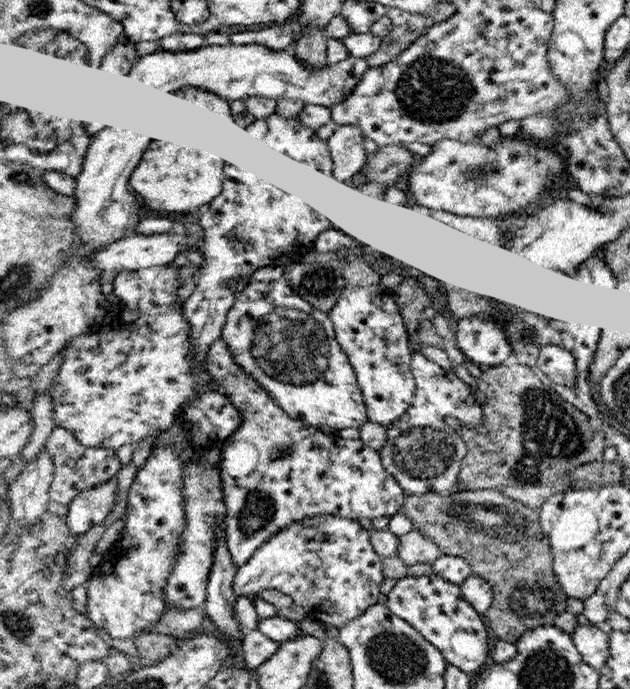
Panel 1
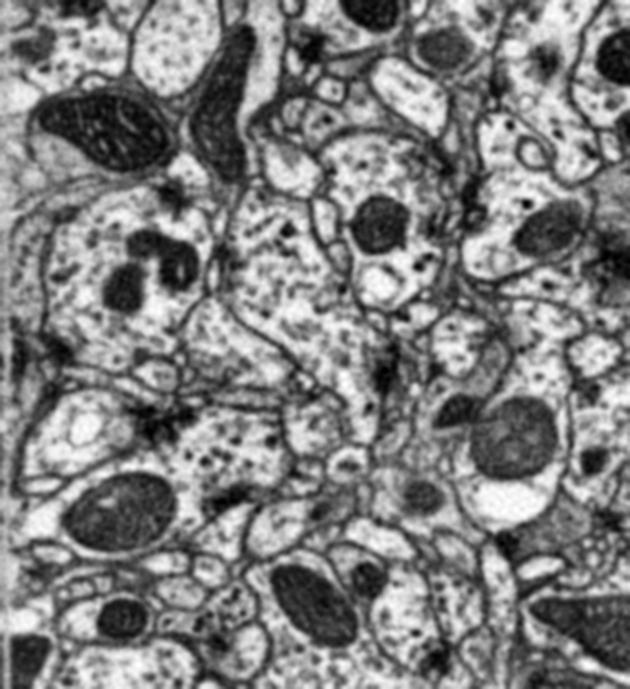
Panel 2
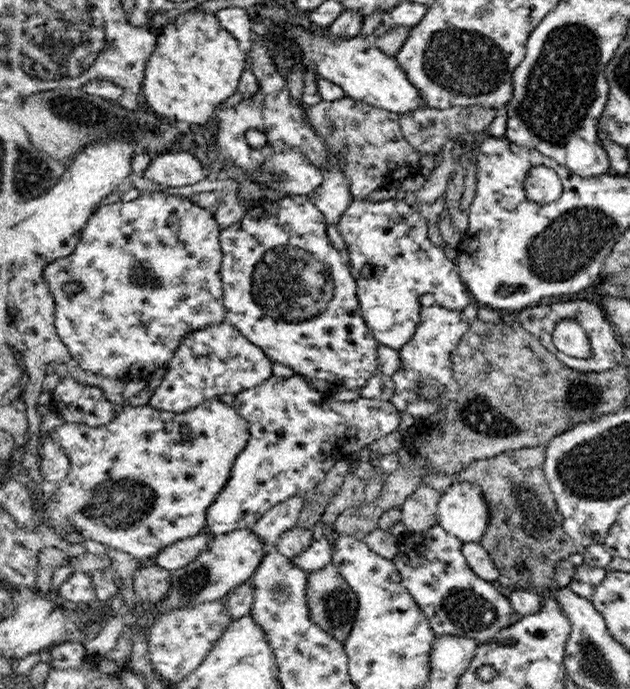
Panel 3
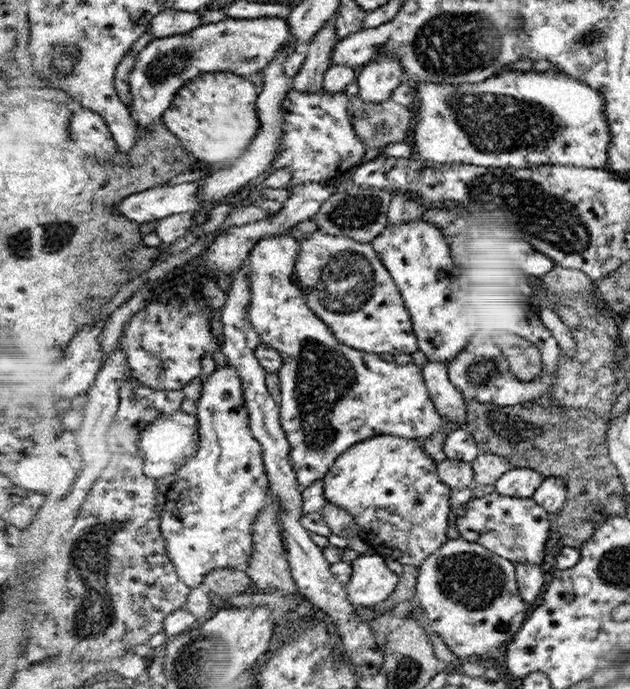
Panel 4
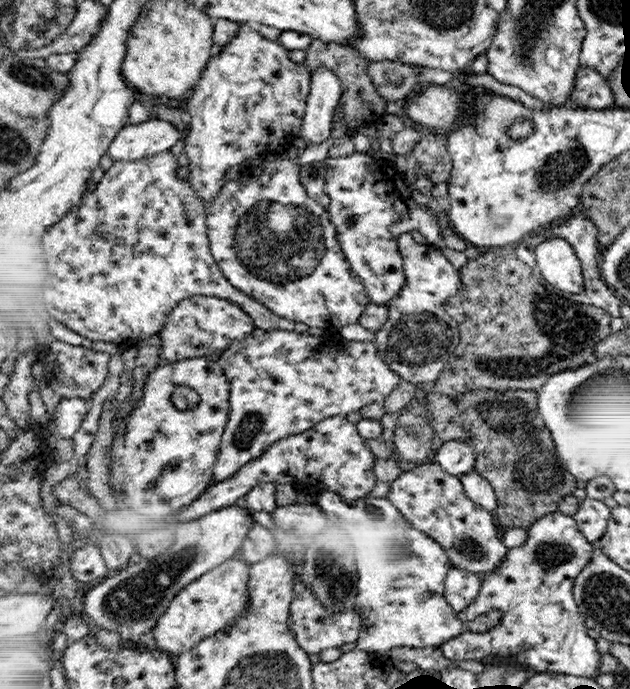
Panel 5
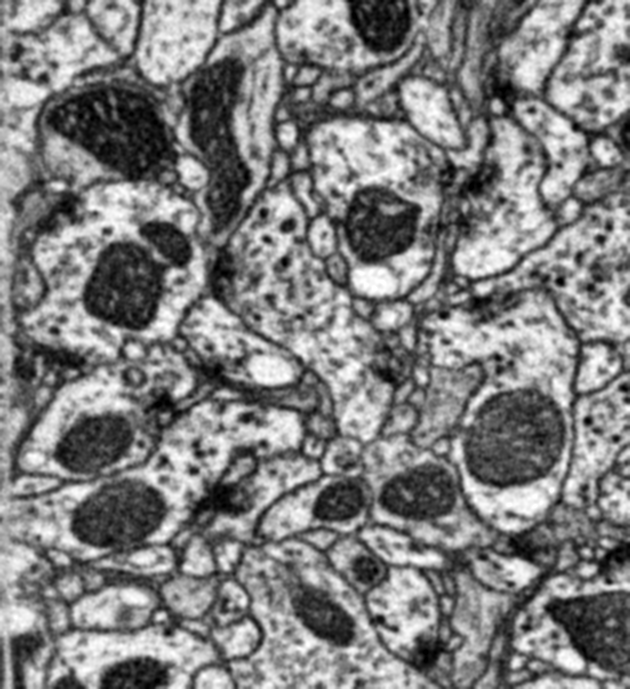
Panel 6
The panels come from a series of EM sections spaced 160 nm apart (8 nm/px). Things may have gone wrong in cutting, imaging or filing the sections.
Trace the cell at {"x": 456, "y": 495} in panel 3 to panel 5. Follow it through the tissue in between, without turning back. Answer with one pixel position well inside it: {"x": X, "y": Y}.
{"x": 457, "y": 457}

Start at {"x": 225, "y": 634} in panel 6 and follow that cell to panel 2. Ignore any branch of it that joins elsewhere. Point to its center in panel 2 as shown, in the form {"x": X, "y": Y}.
{"x": 239, "y": 657}

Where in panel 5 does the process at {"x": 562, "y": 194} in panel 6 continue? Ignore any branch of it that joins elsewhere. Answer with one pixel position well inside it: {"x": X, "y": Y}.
{"x": 538, "y": 48}

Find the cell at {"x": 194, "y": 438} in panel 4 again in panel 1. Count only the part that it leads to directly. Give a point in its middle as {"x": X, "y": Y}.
{"x": 92, "y": 508}

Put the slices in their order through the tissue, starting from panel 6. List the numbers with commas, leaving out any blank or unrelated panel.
6, 2, 3, 5, 1, 4

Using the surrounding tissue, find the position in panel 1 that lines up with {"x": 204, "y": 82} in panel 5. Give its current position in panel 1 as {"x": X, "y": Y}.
{"x": 212, "y": 185}

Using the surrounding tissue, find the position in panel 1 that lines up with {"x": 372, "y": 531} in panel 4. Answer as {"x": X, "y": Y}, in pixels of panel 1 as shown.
{"x": 304, "y": 604}

